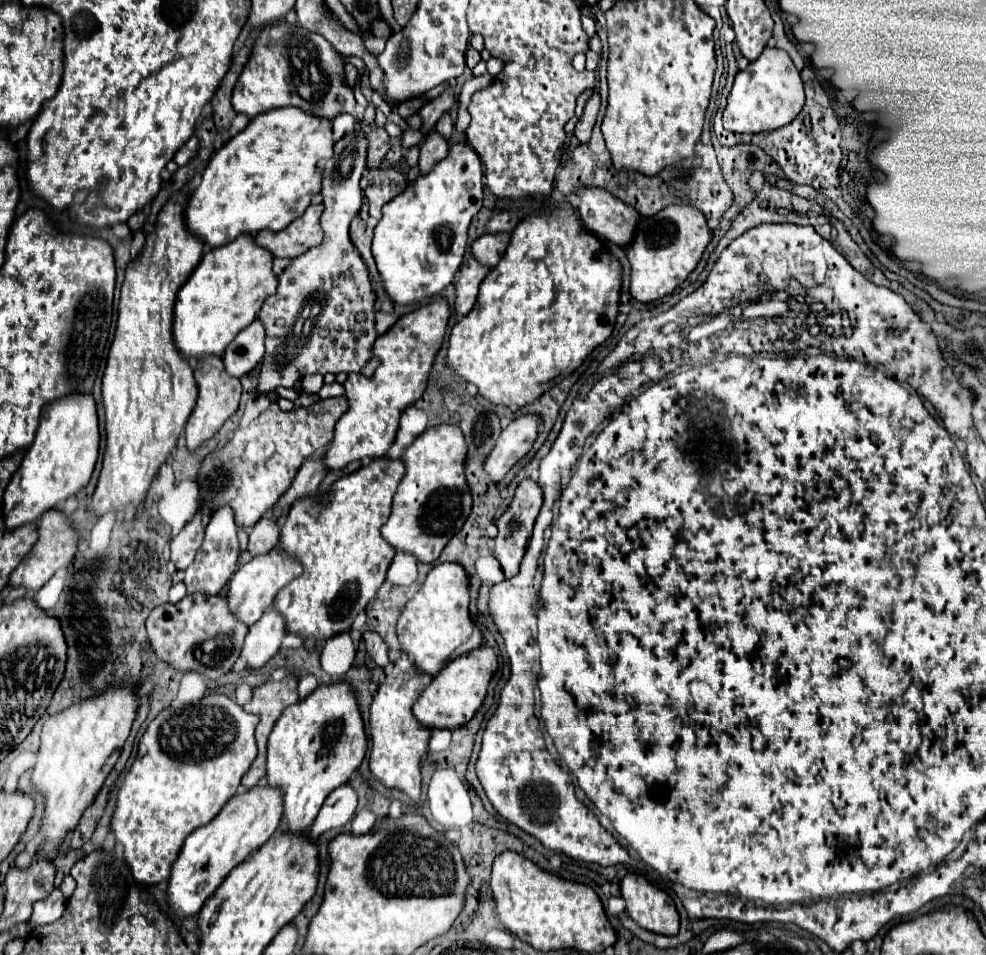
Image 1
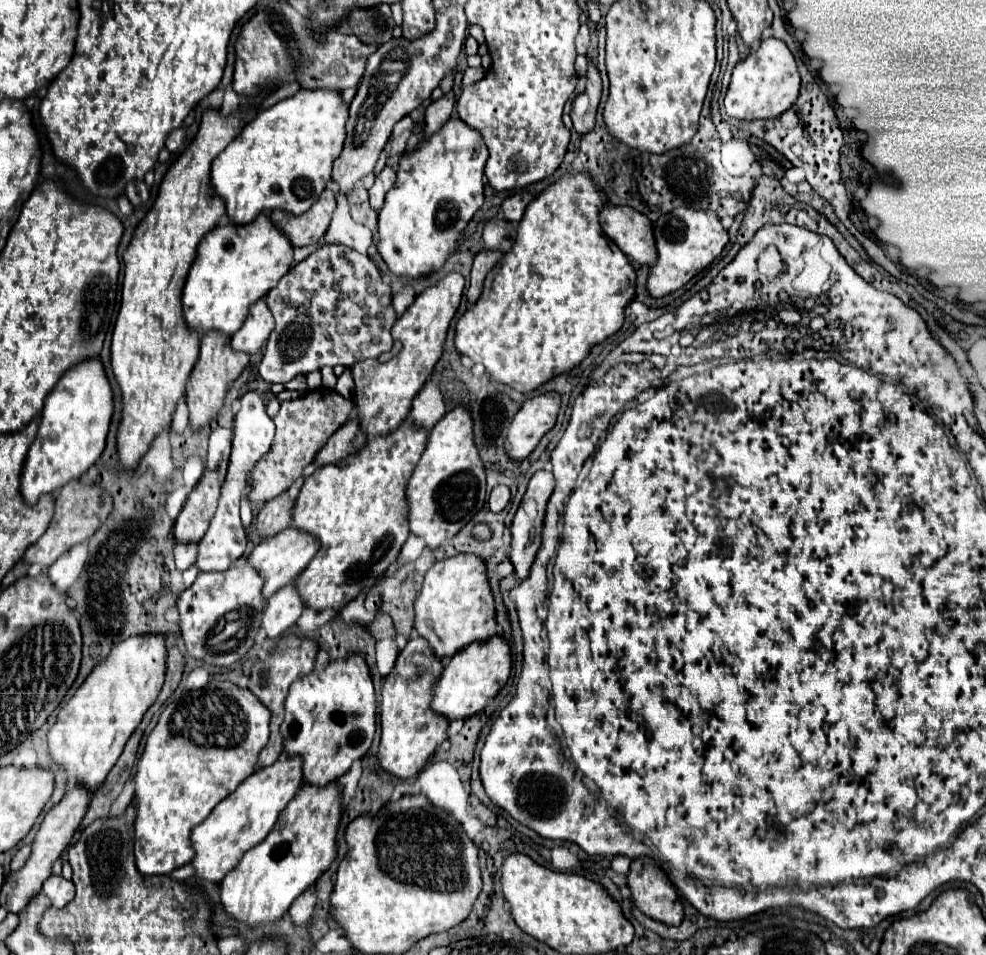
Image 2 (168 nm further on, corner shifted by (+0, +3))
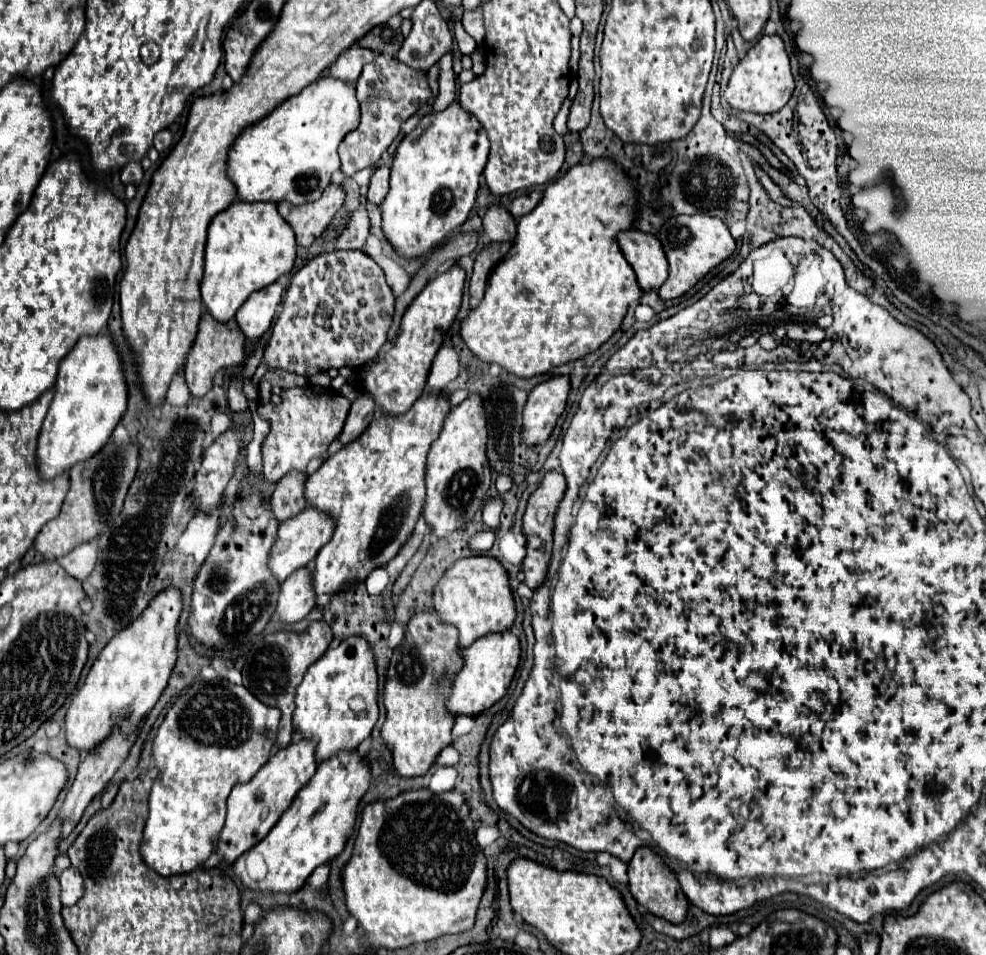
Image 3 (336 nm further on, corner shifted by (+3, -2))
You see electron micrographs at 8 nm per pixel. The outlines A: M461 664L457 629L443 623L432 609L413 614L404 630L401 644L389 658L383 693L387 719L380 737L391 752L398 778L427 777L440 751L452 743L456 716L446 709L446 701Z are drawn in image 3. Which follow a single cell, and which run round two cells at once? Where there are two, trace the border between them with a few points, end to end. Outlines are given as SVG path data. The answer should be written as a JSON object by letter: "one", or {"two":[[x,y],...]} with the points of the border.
{"A":"one"}

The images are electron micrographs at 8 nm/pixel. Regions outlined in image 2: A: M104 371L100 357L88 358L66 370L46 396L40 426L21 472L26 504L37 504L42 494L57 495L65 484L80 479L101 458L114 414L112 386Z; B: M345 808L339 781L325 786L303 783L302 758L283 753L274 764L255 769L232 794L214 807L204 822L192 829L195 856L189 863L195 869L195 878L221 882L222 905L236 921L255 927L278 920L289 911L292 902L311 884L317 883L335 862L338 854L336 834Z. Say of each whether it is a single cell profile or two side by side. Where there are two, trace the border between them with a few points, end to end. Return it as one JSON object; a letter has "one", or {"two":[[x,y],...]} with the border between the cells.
{"A":"one","B":{"two":[[303,783],[281,810],[268,833],[240,858],[237,864],[221,881]]}}

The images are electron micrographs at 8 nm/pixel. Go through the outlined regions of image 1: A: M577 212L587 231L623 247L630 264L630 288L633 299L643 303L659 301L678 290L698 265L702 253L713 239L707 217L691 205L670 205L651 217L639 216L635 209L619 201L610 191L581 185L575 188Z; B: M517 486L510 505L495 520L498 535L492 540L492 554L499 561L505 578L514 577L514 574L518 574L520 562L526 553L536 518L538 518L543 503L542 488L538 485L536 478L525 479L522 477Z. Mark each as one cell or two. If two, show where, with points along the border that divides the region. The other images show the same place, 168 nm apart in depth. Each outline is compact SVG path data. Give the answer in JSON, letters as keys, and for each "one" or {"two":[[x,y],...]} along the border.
{"A":{"two":[[640,217],[634,226],[630,240],[622,246]]},"B":"one"}

